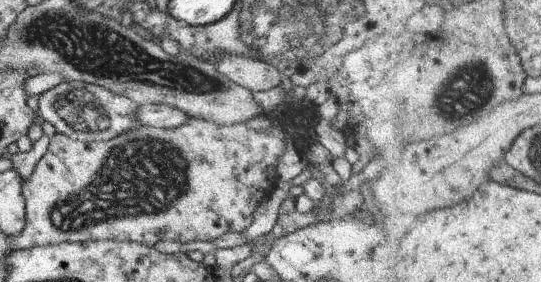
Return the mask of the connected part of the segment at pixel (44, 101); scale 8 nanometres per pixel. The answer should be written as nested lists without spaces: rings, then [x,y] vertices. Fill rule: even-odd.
[[[63,81],[60,84],[56,84],[53,88],[42,92],[38,96],[38,108],[36,110],[36,116],[39,119],[45,120],[48,124],[51,124],[56,132],[64,134],[68,138],[80,141],[104,141],[126,132],[126,130],[133,130],[138,127],[136,124],[136,108],[138,105],[134,104],[132,100],[124,98],[124,96],[118,96],[102,88],[102,86],[84,84],[78,81]]]

